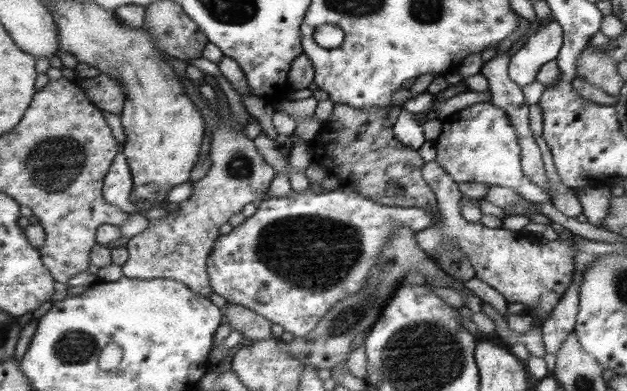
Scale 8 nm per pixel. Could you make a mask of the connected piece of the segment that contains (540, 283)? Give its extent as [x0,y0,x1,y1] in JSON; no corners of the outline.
[416,160,582,324]

